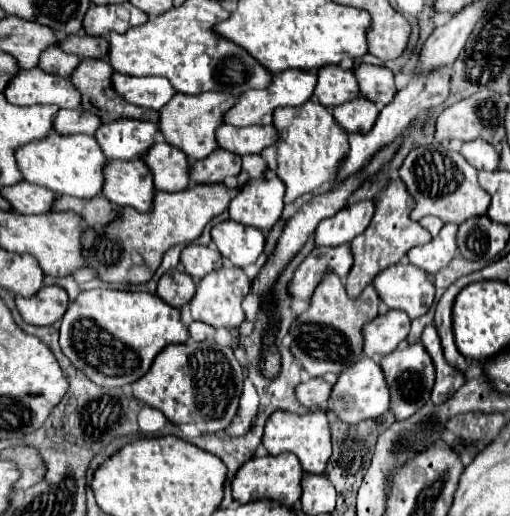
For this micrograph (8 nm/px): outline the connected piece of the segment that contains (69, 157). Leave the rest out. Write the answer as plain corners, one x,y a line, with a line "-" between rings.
51,133
49,137
41,141
33,141
23,145
17,151
17,163
25,177
25,181
43,185
51,191
61,195
73,195
81,199
89,199
101,193
105,177
103,167
107,165
105,153
101,153
101,147
97,145
97,139
91,135
59,135

